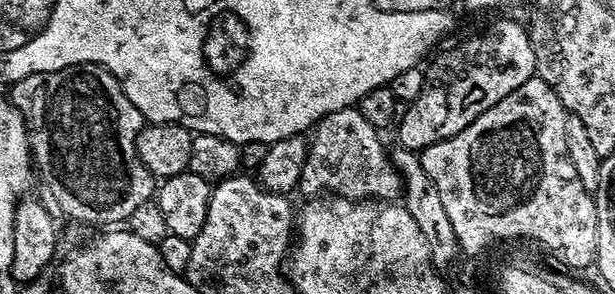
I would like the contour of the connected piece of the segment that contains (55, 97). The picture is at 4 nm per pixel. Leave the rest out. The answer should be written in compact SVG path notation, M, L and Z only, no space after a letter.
M82 62L76 66L66 66L57 72L46 75L42 79L39 91L31 98L31 107L25 110L25 121L27 124L27 139L31 145L31 156L33 159L34 169L43 177L43 182L47 185L47 190L51 193L50 201L59 205L58 213L60 215L68 214L75 222L93 222L99 228L107 228L112 224L126 223L127 217L133 213L140 204L152 201L153 195L157 190L157 179L141 164L141 156L137 156L137 136L145 125L145 119L141 111L135 107L133 100L125 96L121 84L115 79L109 71L103 67L93 64L92 62Z

